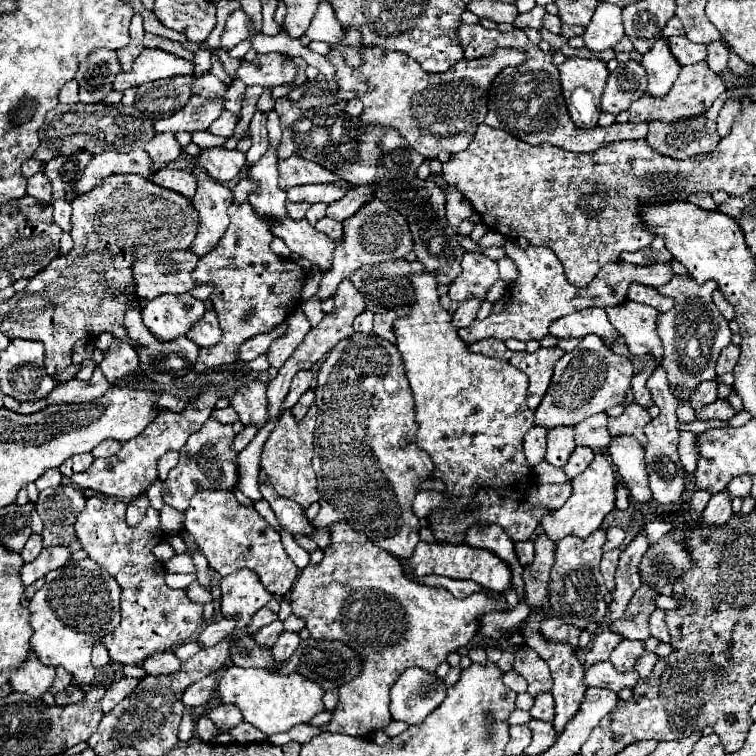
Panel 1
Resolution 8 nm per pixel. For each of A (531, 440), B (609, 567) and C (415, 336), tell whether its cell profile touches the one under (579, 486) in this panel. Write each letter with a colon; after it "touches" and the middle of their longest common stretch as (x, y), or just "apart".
A: apart
B: apart
C: touches (544, 515)

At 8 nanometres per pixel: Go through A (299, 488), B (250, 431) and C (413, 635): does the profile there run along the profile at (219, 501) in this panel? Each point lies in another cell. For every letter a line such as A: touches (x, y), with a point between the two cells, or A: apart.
A: apart
B: apart
C: touches (293, 583)

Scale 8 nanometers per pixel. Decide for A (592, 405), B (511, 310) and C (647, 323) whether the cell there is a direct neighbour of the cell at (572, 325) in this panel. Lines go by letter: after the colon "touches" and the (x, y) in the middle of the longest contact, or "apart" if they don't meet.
A: touches (592, 333)
B: touches (573, 312)
C: touches (610, 322)

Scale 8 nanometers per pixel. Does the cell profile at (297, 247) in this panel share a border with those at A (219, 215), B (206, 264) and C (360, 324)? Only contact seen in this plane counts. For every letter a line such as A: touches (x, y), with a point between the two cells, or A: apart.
A: apart
B: touches (269, 228)
C: apart

